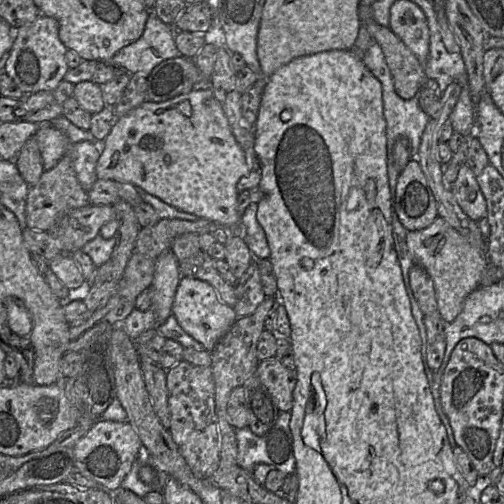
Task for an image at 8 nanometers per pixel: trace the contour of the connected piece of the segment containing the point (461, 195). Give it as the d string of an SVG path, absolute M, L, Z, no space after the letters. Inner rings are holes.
M463 163L451 191L462 211L471 220L478 222L487 216L487 203L476 177Z

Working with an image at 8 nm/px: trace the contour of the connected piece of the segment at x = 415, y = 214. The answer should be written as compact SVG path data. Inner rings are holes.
M411 159L399 175L393 210L407 231L422 230L438 217L436 200L417 160Z

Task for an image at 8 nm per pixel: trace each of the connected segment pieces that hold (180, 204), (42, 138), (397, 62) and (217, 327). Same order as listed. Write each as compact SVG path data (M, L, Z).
M211 88L193 89L165 102L145 101L118 118L104 139L104 151L96 164L97 179L133 184L181 211L233 231L240 229L241 221L237 212L237 183L248 172L245 153L236 141Z
M50 123L41 124L34 137L39 146L44 170L55 167L72 145L67 136Z
M371 20L367 22L366 28L383 51L394 80L396 93L404 100L412 99L425 87L428 79L423 66L389 27L384 27L375 20Z
M187 276L180 279L172 305L172 314L181 328L210 352L238 318L234 308L223 303L209 283Z

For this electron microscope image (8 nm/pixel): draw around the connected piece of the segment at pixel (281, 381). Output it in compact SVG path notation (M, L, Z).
M277 357L259 362L256 374L263 386L273 396L280 411L293 407L293 391L297 382L296 370L285 367Z

